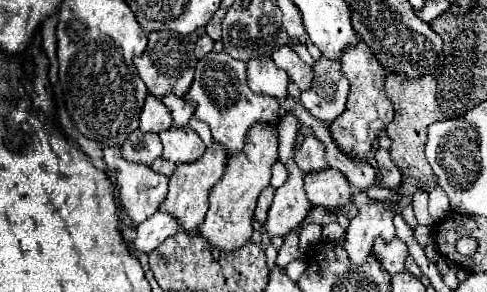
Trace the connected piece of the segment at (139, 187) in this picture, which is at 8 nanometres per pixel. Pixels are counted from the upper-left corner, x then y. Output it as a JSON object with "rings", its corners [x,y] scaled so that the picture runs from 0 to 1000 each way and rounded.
{"rings":[[[220,503],[211,514],[211,555],[220,568],[220,582],[228,596],[236,596],[236,616],[240,616],[240,644],[244,644],[244,678],[248,678],[248,699],[257,712],[257,726],[265,733],[265,747],[277,760],[277,767],[290,767],[298,747],[306,747],[310,733],[318,733],[326,719],[326,699],[339,685],[343,671],[343,603],[335,596],[322,596],[310,582],[310,568],[302,562],[277,562],[277,555],[261,555],[253,534],[248,534],[248,514],[244,507]]]}

